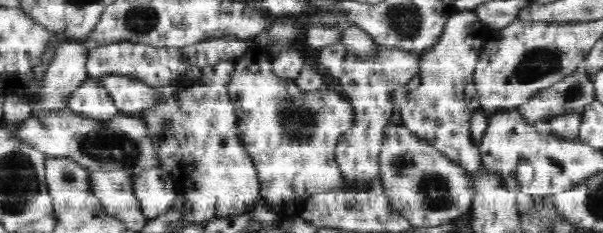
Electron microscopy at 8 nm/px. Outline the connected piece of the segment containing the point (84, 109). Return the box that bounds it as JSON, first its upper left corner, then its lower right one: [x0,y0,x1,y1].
[67,76,119,120]

